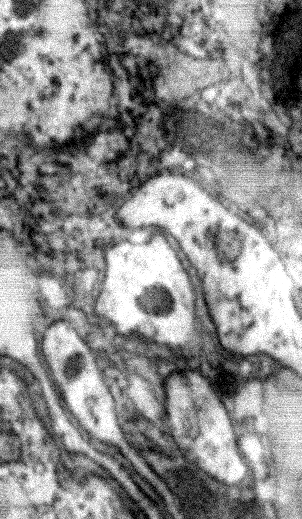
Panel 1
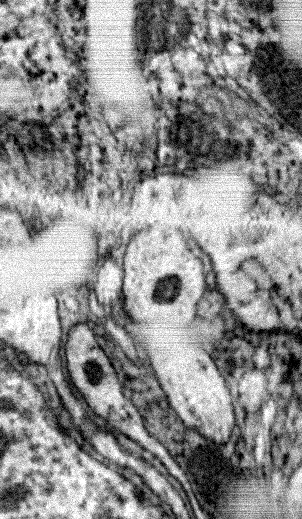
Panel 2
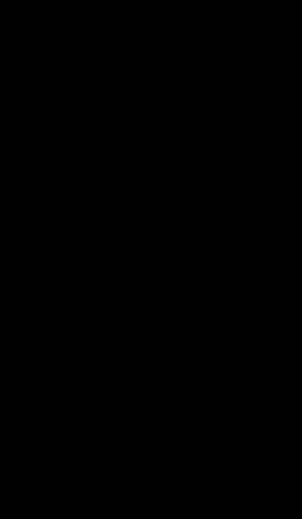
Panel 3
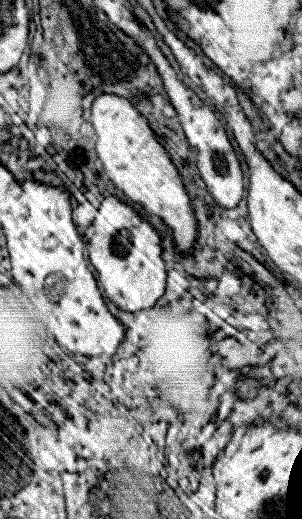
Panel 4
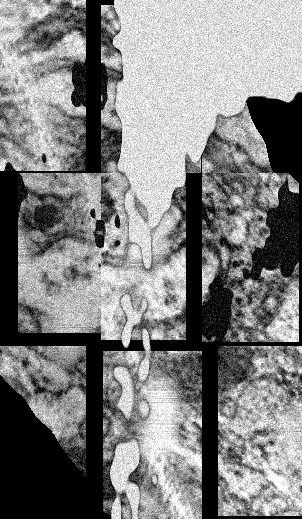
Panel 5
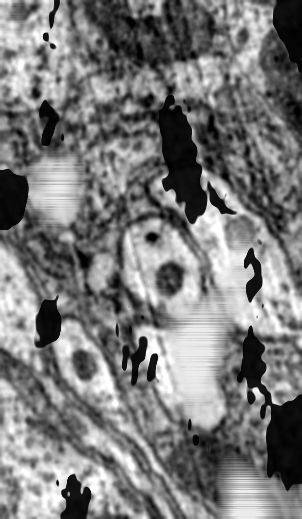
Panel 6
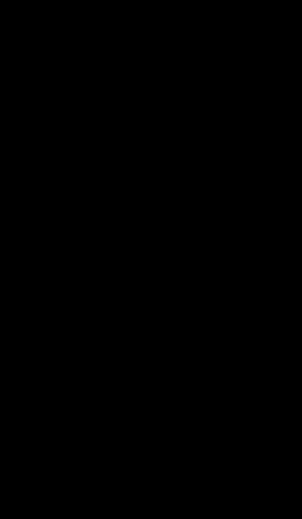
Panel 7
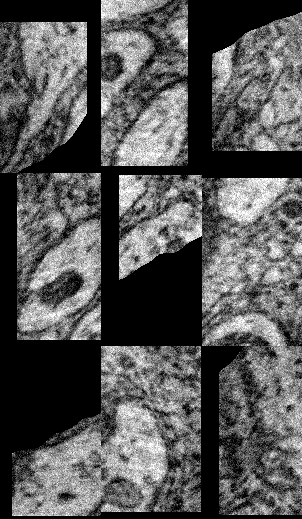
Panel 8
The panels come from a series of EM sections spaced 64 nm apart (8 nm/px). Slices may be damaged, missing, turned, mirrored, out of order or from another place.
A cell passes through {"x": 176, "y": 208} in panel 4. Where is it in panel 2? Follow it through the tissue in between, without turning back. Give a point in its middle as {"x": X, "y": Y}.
{"x": 199, "y": 395}

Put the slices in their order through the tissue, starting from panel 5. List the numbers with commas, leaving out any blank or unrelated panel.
5, 1, 2, 6, 8, 4

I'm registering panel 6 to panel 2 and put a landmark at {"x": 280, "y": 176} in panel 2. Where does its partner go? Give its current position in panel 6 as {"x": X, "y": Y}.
{"x": 277, "y": 183}

